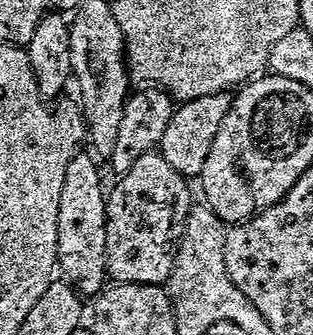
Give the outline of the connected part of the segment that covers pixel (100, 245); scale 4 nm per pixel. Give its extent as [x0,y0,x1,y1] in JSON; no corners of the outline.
[56,150,108,297]

